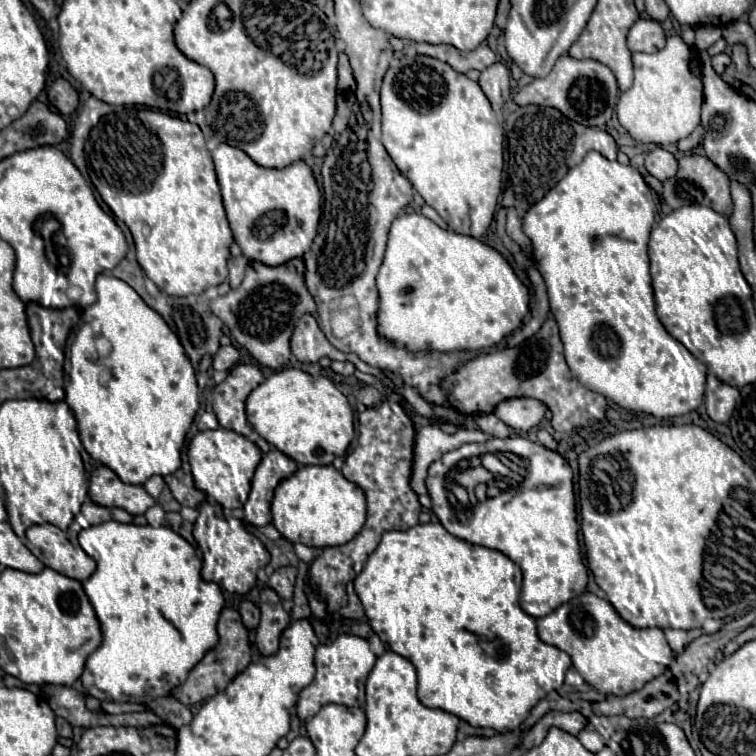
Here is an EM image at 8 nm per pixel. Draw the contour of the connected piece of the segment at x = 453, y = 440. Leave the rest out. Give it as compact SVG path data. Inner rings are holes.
M417 427L415 431L415 455L413 455L413 473L411 473L411 489L417 495L425 495L425 477L427 467L437 461L443 453L457 449L463 443L473 441L489 441L491 435L479 429L459 429L455 435L443 433L439 427Z

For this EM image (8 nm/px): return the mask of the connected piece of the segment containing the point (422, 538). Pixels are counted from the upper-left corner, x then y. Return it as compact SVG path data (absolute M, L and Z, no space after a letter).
M437 521L427 523L427 525L415 525L407 531L387 531L381 537L381 543L377 545L377 549L371 553L365 569L355 579L355 593L359 595L359 599L363 603L363 609L369 619L371 629L379 635L385 649L395 651L397 655L403 655L405 659L409 659L415 665L417 679L419 679L419 691L417 691L419 701L427 707L453 713L473 727L489 727L499 733L509 731L509 729L519 729L519 725L527 719L527 715L531 713L535 703L539 703L539 699L543 699L547 693L551 693L553 689L559 689L563 685L565 673L571 667L571 657L565 651L559 651L557 647L551 647L551 645L545 645L543 641L539 641L537 629L535 629L535 619L519 607L519 587L521 587L521 569L509 557L505 557L501 551L477 547L467 541L461 541L461 539L449 535Z

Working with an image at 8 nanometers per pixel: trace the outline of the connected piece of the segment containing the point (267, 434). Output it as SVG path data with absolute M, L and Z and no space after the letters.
M281 369L265 379L251 395L247 397L247 421L253 429L281 453L291 457L299 465L331 465L335 457L345 457L347 447L355 437L353 409L347 397L329 381L327 377L311 377L301 369Z

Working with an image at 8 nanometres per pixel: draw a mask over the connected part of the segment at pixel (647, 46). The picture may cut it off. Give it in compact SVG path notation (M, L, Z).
M639 19L627 35L627 45L631 51L645 51L655 53L663 49L667 43L667 37L663 33L663 27L655 19Z

